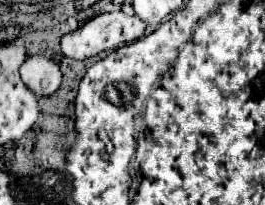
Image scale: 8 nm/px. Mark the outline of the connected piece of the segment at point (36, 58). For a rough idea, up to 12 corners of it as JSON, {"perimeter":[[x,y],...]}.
{"perimeter":[[33,55],[19,67],[23,83],[49,97],[61,85],[59,65]]}

